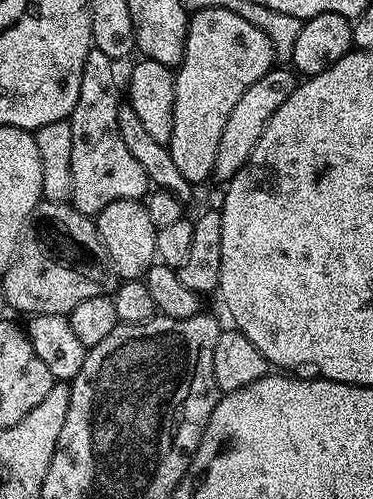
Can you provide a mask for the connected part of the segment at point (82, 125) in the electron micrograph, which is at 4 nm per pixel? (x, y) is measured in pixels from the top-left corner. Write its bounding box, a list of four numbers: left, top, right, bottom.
[69,48,149,216]

